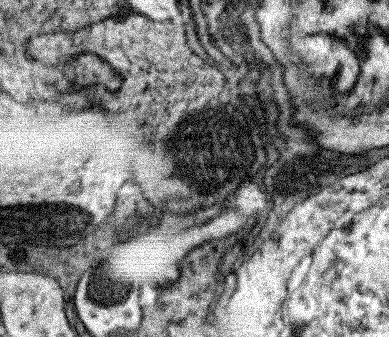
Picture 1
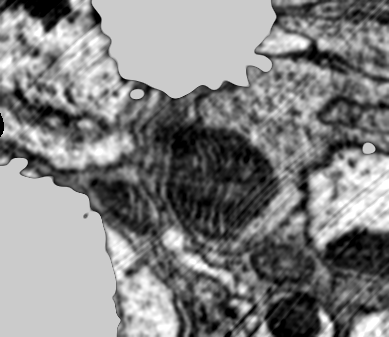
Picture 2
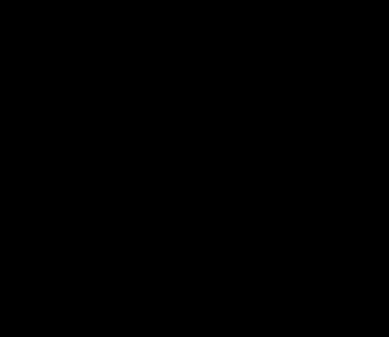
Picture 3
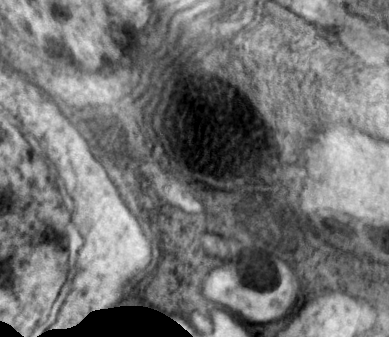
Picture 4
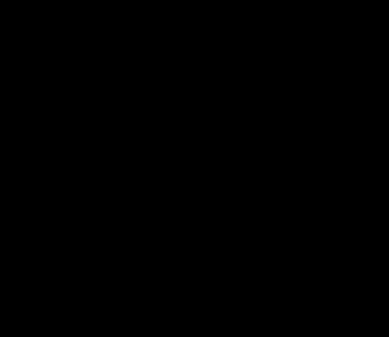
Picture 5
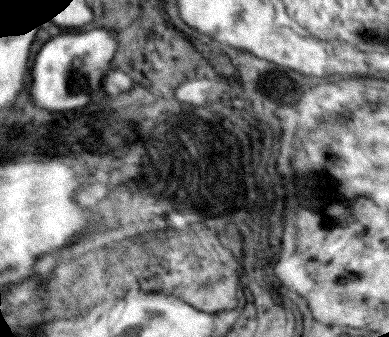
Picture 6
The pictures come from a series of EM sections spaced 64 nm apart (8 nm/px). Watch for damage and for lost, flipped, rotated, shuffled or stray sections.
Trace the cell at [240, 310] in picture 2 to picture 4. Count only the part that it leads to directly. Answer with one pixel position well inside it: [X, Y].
[216, 244]

